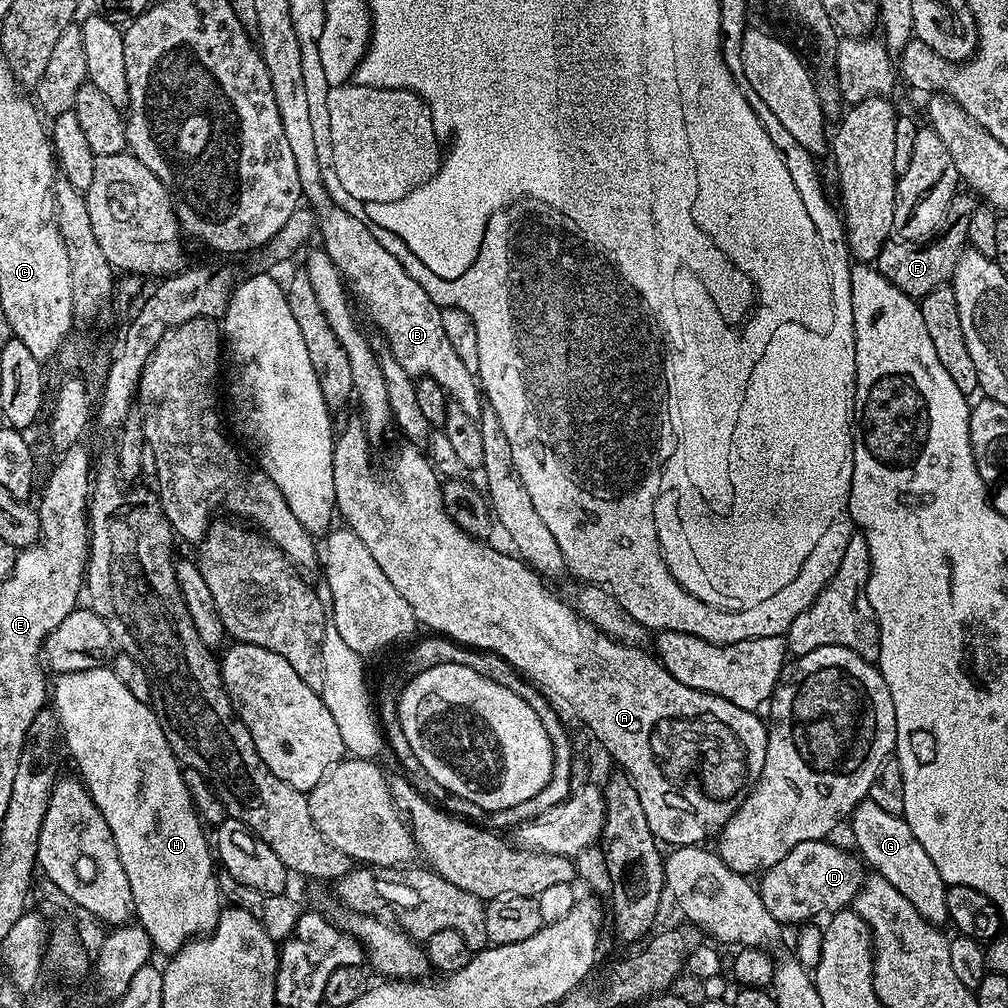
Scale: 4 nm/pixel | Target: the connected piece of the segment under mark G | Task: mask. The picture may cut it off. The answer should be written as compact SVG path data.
M866 799L853 810L850 817L852 824L852 836L856 839L855 851L862 857L863 863L875 875L886 878L894 890L905 895L914 908L931 924L944 926L949 923L948 910L946 908L946 894L948 888L945 885L942 874L938 874L938 866L930 862L930 854L922 850L922 842L914 838L914 830L904 820L903 816L889 814L882 810L874 801Z

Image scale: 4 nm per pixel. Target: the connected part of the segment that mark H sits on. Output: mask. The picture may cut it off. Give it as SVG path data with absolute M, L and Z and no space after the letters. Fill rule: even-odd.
M108 666L58 674L52 686L52 702L56 704L54 711L60 719L59 735L62 737L63 747L68 747L68 752L72 755L73 762L76 763L77 770L75 771L79 779L84 781L84 786L92 795L92 800L98 806L98 810L102 810L102 818L106 818L106 826L110 826L110 834L114 834L114 842L118 846L118 858L122 858L122 866L126 869L126 879L130 881L130 894L134 894L135 919L140 927L146 930L146 934L152 940L152 947L157 953L175 954L189 940L199 938L215 929L222 911L222 897L218 868L214 863L214 852L210 847L209 837L208 840L204 837L203 830L205 829L202 827L202 820L197 813L196 805L192 803L190 784L184 781L183 774L185 773L182 771L182 765L172 753L172 747L166 742L166 734L162 730L160 719L156 717L156 712L153 711L151 705L138 701L128 687L123 685L115 669Z

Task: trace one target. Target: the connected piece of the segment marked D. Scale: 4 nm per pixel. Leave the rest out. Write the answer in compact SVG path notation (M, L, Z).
M810 839L802 842L801 845L794 846L790 854L786 854L781 862L768 868L759 877L758 887L762 904L782 926L786 926L788 922L792 921L800 924L817 919L816 916L822 915L821 917L823 917L825 914L845 909L855 901L866 878L865 867L857 855L838 848L832 842L827 839Z

